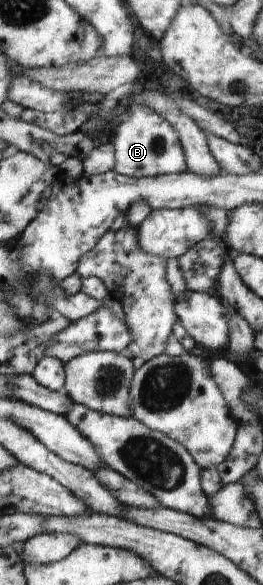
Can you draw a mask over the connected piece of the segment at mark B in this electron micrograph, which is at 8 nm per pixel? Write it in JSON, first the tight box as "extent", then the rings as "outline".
{"extent":[113,104,188,178],"outline":[[[129,104],[121,108],[113,128],[115,147],[114,171],[132,178],[183,174],[188,171],[187,156],[178,131],[163,116],[145,104]]]}

